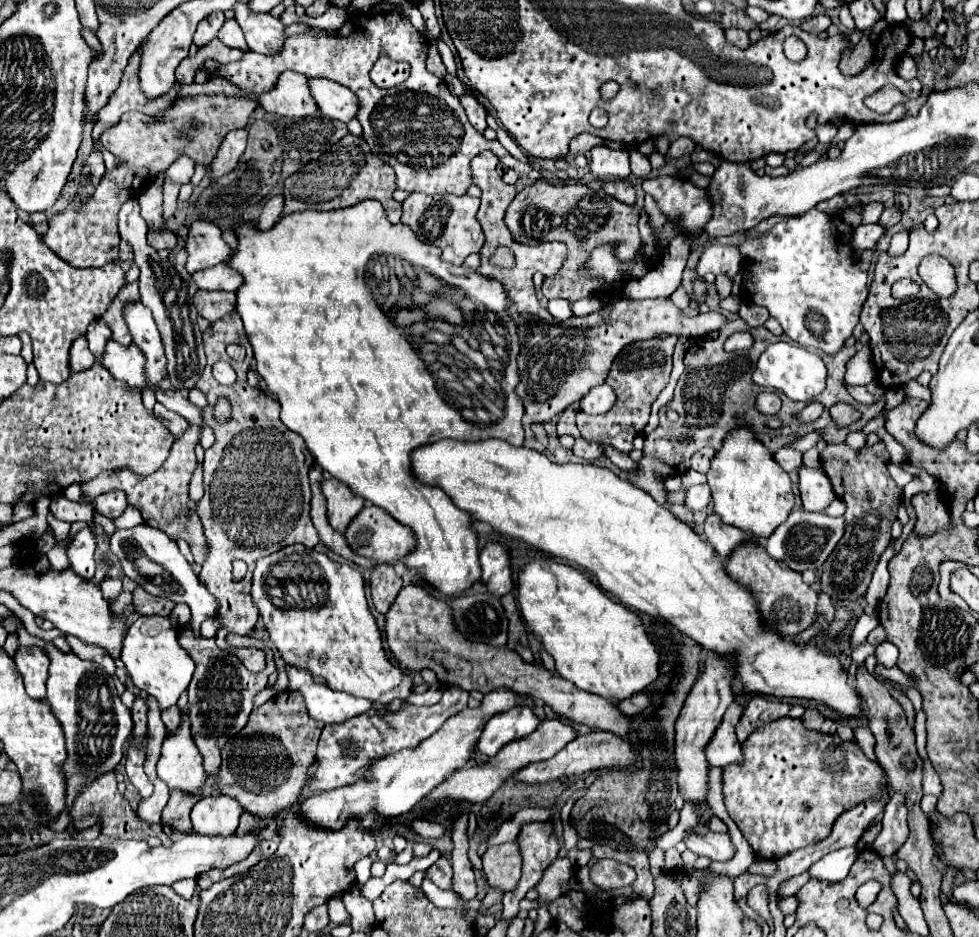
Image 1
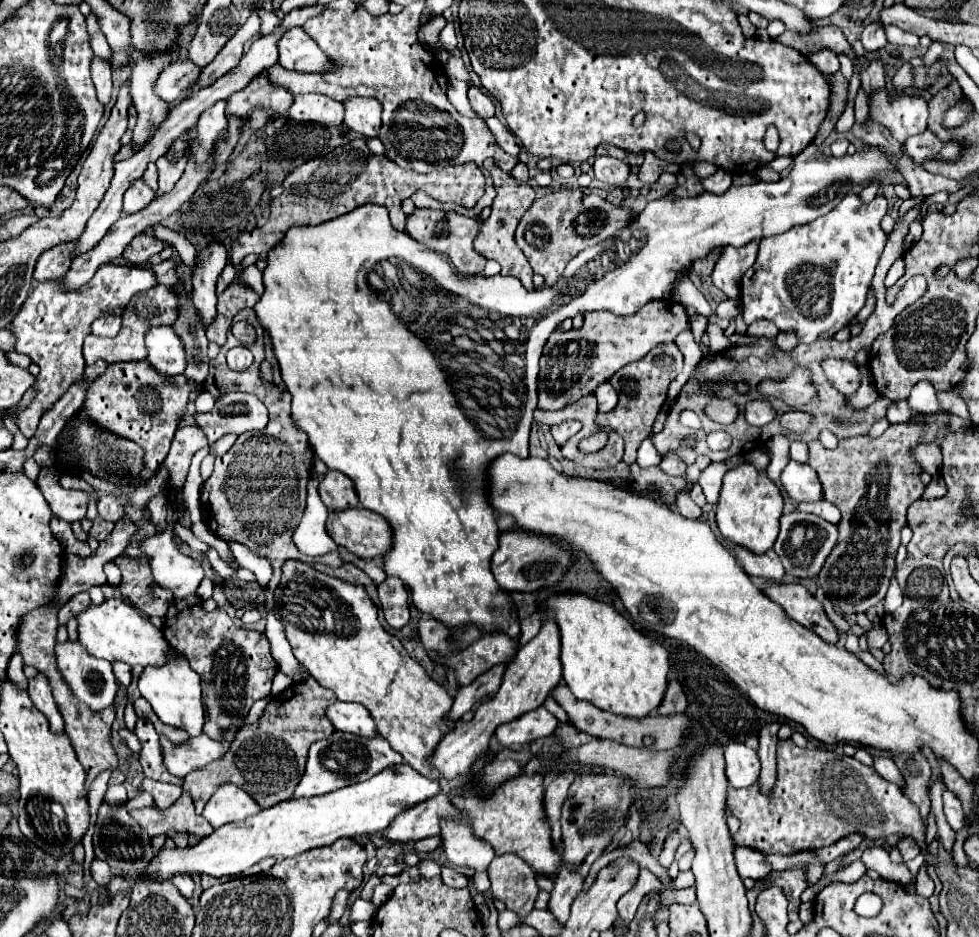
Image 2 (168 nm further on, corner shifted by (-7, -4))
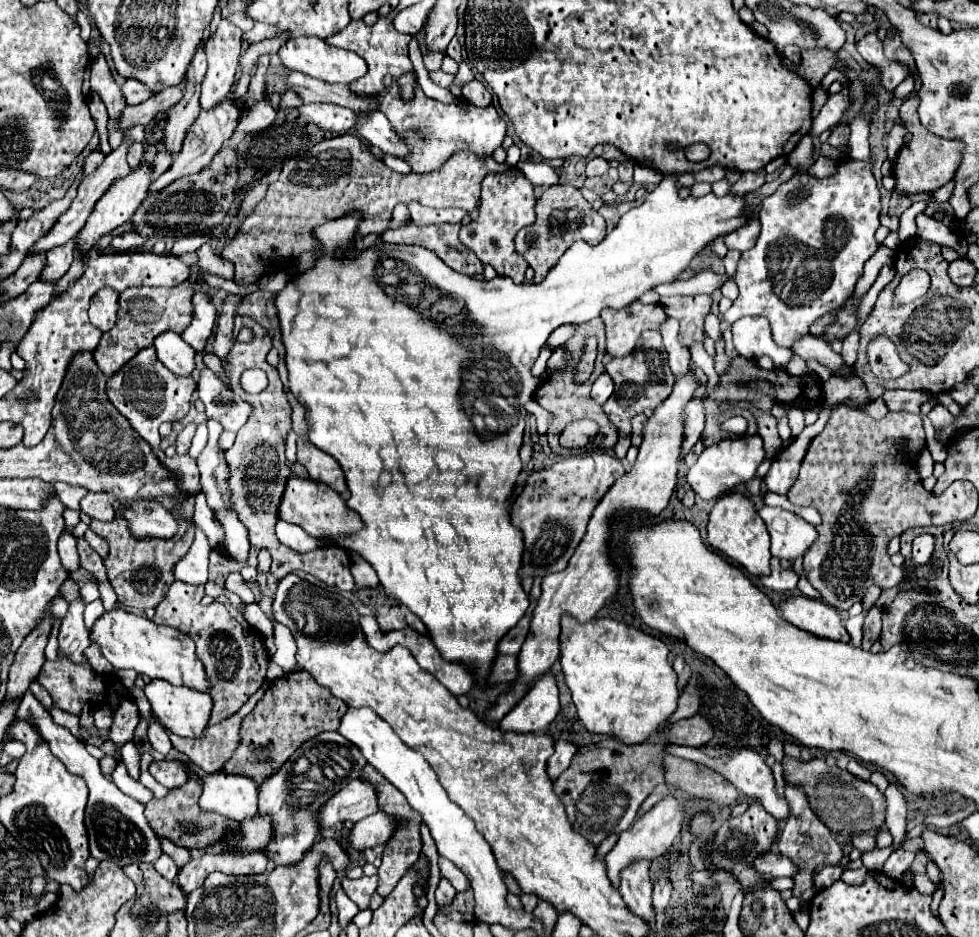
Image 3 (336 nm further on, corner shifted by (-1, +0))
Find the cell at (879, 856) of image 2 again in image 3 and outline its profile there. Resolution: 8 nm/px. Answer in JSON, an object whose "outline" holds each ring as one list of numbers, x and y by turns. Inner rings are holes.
{"outline":[[855,835,851,843,853,843,853,847,859,849,861,853,865,853,865,851,869,851,869,849,875,849,875,841,873,841,871,835]]}

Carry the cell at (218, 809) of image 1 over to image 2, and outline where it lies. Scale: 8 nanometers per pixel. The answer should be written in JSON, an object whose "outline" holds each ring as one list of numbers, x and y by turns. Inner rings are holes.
{"outline":[[221,785,205,805,203,817,213,829,219,829,225,823,243,821,259,811,259,805,243,789,235,785]]}

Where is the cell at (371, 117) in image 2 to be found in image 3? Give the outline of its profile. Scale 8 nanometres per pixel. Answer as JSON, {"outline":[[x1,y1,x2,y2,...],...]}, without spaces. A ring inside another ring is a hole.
{"outline":[[373,111,367,117,357,113,357,133,387,155,393,155,397,159,407,159,411,155,407,143,393,131,391,123,381,111]]}

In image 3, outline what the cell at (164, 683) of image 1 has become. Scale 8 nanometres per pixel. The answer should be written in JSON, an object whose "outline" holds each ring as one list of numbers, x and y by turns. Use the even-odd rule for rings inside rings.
{"outline":[[151,681,149,685,145,685,145,695,153,707,153,711,157,713,157,717,161,719,161,723,171,729,175,735,179,737,189,737,189,739,197,739,205,735,207,723,209,723,209,715,213,709,213,699,205,693,197,693,191,691,187,687,173,687,167,681]]}

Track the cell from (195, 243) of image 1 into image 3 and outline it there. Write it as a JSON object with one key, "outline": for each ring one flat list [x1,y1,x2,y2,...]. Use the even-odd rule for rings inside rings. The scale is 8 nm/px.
{"outline":[[195,293,193,305,195,305,193,321,181,333,181,337,185,339,187,345,191,345,195,349,195,353,203,353,209,337,213,335,217,313,215,313,215,307,209,303,209,297,205,293]]}

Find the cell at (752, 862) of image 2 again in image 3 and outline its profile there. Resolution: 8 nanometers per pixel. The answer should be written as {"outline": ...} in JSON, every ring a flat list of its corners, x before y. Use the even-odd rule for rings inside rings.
{"outline":[[769,851,761,857,757,857,755,869,761,875,769,875,769,877,793,877,799,871,799,867,789,857,781,855,779,851]]}

